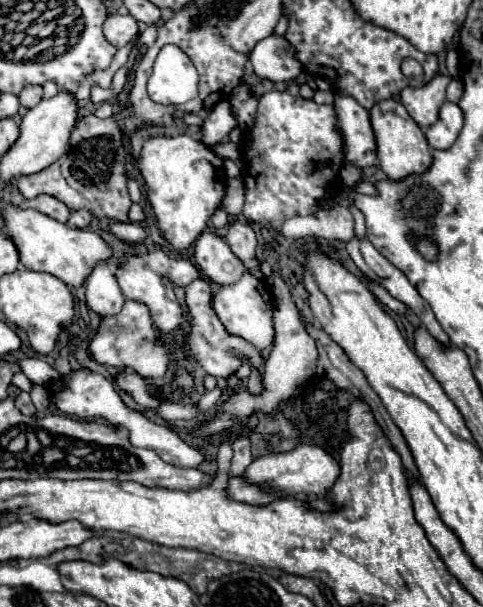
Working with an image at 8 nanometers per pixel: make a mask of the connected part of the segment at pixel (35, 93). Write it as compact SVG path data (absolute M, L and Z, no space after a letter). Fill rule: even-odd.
M27 86L21 94L19 94L19 100L21 100L21 106L31 110L33 106L39 104L41 100L41 86Z

